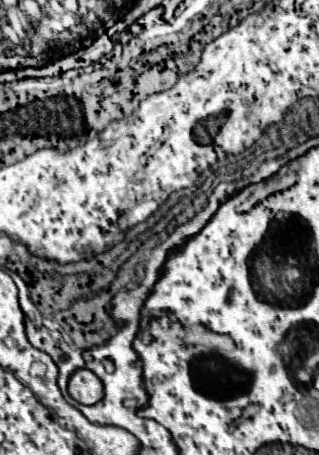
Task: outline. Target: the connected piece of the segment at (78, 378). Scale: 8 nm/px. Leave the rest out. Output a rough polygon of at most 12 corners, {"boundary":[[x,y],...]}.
{"boundary":[[87,368],[71,376],[69,394],[93,406],[105,398],[101,380]]}

